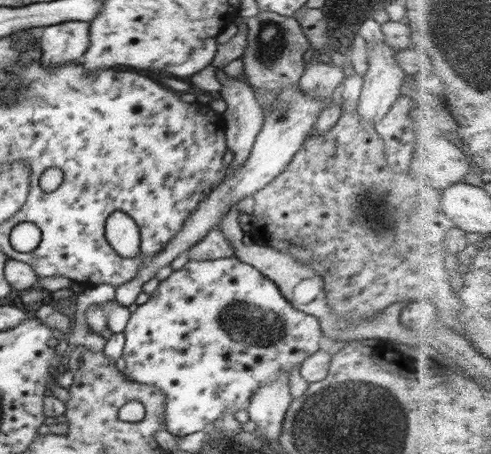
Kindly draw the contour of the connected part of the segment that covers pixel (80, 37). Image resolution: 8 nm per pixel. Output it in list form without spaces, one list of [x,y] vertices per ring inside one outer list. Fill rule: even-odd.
[[[66,21],[41,29],[41,67],[49,69],[65,63],[80,63],[89,48],[89,26],[90,22]]]

